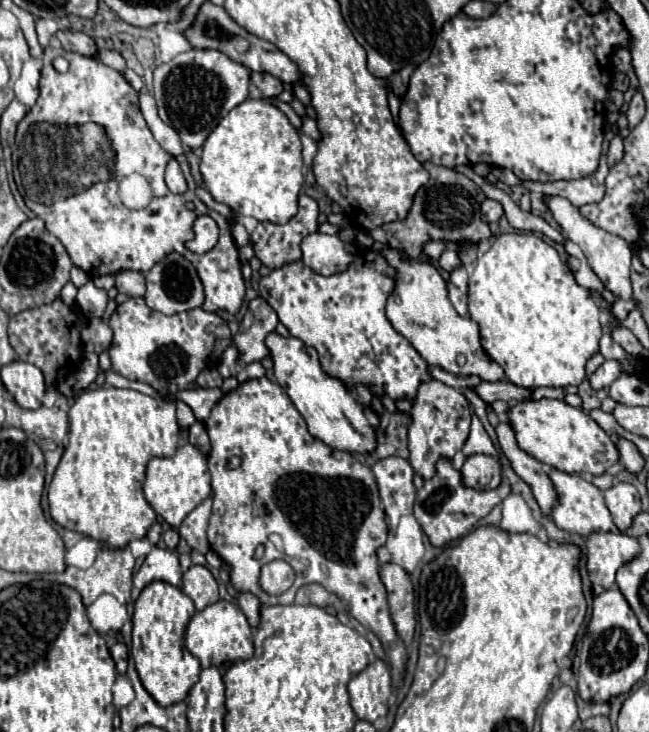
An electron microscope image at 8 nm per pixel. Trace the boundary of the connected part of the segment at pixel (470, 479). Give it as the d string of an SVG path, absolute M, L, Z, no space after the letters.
M473 454L465 460L463 468L463 484L471 486L475 490L491 490L497 488L501 484L501 462L495 460L493 456L485 456L485 454Z

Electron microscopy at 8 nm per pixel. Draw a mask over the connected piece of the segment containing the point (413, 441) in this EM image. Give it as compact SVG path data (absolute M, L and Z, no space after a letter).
M429 380L419 386L409 416L409 462L421 478L431 478L435 474L435 462L441 456L451 458L457 450L461 450L463 442L467 440L471 424L471 406L459 390L445 386L439 380Z

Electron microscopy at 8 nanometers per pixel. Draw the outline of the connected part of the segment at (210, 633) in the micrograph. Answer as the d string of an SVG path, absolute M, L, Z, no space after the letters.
M219 600L191 618L185 630L185 646L201 662L201 668L219 666L223 662L237 662L237 660L251 658L253 656L253 632L245 614L237 608L235 602Z

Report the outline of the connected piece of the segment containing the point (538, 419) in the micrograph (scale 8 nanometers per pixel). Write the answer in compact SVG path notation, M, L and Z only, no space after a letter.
M523 400L509 410L509 422L521 450L567 474L601 476L619 462L615 440L581 408L573 408L563 400Z

